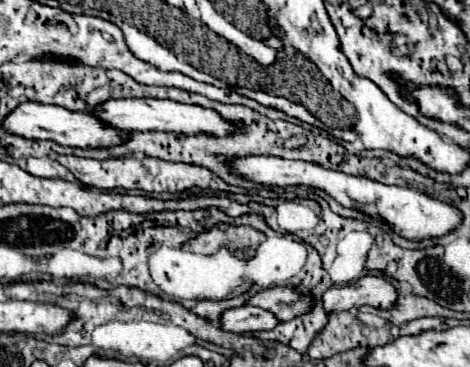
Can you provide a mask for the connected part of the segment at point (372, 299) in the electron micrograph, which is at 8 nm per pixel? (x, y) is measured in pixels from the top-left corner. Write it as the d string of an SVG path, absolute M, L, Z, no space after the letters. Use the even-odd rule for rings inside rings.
M366 275L342 287L330 287L322 295L326 311L348 311L360 305L390 309L396 303L396 291L384 277Z

